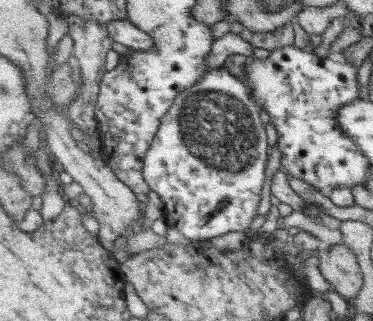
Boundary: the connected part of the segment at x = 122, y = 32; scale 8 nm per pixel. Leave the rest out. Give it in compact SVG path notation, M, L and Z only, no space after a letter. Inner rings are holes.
M128 18L110 22L106 24L106 27L107 34L115 43L143 52L155 48L155 38L138 26L135 26L135 23L132 23Z

